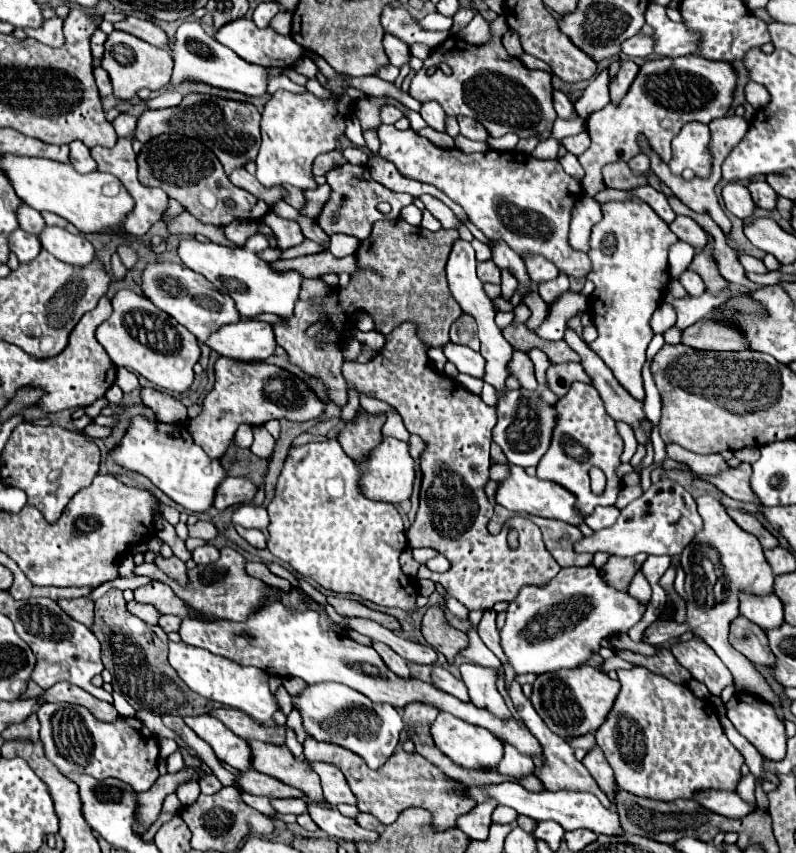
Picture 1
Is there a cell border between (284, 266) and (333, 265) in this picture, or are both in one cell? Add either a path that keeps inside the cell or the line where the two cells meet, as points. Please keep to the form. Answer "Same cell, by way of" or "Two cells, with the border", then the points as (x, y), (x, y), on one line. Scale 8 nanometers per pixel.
Same cell, by way of (308, 264)

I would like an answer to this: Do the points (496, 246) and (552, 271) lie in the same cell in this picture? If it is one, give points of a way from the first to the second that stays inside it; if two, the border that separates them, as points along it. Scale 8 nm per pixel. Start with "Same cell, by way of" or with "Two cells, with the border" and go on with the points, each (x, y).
Two cells, with the border (522, 256), (523, 263), (525, 264), (525, 269), (527, 270), (527, 273), (529, 274), (529, 277), (532, 279), (534, 285)

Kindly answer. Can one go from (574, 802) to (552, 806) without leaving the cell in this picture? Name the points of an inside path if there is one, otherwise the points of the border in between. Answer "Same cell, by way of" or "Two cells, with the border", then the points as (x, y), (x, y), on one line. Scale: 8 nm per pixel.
Same cell, by way of (563, 807)

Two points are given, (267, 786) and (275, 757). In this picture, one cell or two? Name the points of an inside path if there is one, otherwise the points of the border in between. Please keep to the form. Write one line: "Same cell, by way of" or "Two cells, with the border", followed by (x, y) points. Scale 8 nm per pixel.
Two cells, with the border (250, 770), (264, 773), (266, 776), (282, 781), (285, 785), (296, 787), (307, 798)

